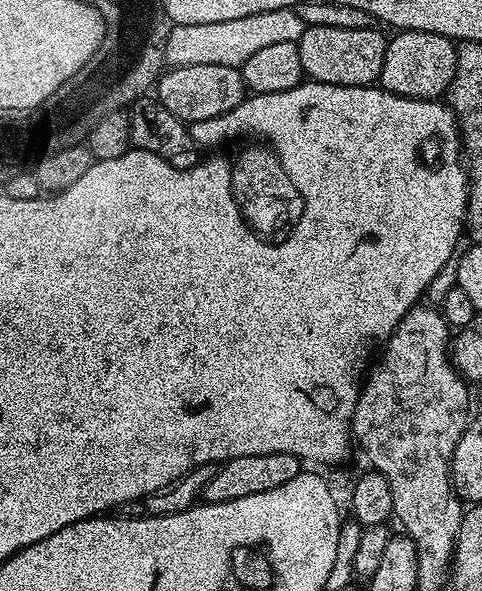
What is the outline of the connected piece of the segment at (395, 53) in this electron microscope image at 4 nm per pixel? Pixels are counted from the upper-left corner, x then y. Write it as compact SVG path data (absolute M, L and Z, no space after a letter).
M398 31L395 36L395 39L391 38L386 45L384 69L378 78L380 86L400 97L441 100L450 90L452 77L456 77L458 49L455 40L444 37L440 33L424 33L423 31Z

